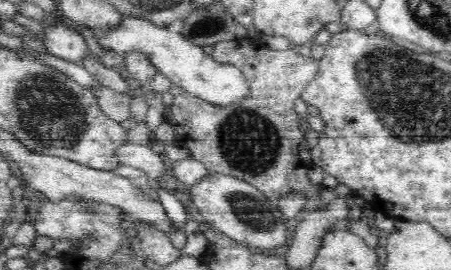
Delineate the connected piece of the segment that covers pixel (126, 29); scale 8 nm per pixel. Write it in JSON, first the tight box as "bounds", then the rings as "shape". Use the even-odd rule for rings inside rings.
{"bounds":[94,16,250,106],"shape":[[[127,16],[119,28],[95,29],[94,35],[99,45],[111,54],[123,56],[141,53],[145,55],[149,63],[159,73],[169,77],[173,84],[212,105],[229,106],[250,98],[249,82],[239,67],[233,63],[213,60],[212,56],[204,54],[203,48],[189,43],[180,32],[170,32],[167,27],[155,26],[154,23],[140,17]]]}

